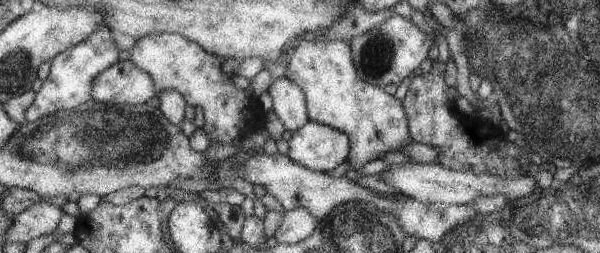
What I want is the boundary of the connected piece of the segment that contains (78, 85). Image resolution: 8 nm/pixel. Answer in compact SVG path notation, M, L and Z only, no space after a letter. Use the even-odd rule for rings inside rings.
M107 26L87 37L86 41L67 49L51 61L50 73L39 92L36 93L33 104L27 109L26 122L33 122L54 112L71 110L85 104L93 96L95 77L105 72L109 65L117 61L117 49L113 45L113 31Z

